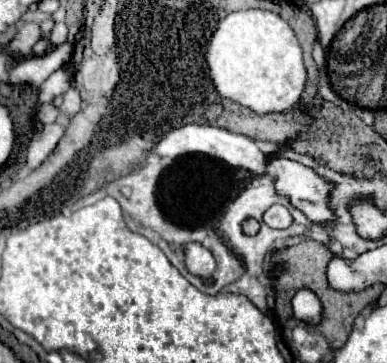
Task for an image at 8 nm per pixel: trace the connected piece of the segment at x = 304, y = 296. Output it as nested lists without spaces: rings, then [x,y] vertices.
[[[300,289],[294,299],[292,299],[292,309],[294,315],[306,323],[318,323],[320,321],[320,313],[322,313],[322,305],[320,299],[308,291],[308,289]]]

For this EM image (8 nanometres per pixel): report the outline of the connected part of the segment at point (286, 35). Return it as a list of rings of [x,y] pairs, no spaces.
[[[262,9],[228,13],[208,43],[206,63],[220,95],[258,115],[294,107],[306,83],[302,49],[294,31],[284,19]]]

